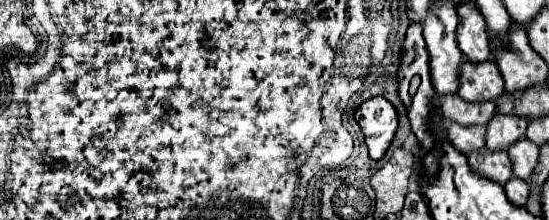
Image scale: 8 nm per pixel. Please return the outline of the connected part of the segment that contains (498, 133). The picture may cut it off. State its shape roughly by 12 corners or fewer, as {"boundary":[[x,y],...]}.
{"boundary":[[498,115],[488,123],[486,147],[510,147],[526,133],[526,119]]}

